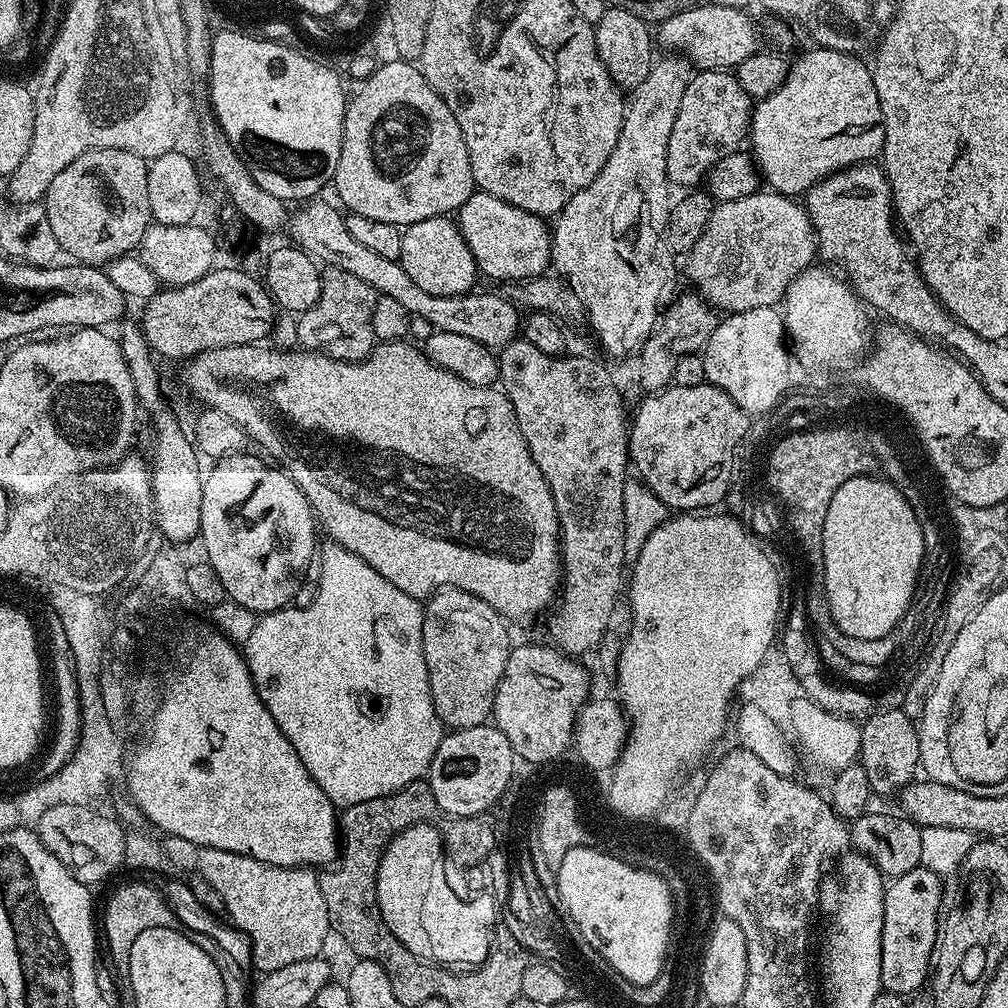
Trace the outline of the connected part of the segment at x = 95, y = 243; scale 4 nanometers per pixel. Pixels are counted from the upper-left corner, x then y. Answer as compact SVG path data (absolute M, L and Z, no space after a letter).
M90 150L74 158L74 162L70 162L70 166L66 166L66 170L62 170L62 174L54 178L54 182L50 182L50 190L42 203L55 237L63 251L68 256L72 255L73 261L107 266L112 260L135 253L139 249L148 225L153 223L150 189L146 187L148 166L149 161L126 150Z

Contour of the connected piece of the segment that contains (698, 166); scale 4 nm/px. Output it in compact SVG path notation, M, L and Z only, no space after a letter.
M719 68L700 70L686 86L682 102L678 106L678 118L670 130L670 142L666 146L666 174L680 190L692 190L707 177L708 171L726 154L741 151L750 132L754 101L742 90L731 71Z

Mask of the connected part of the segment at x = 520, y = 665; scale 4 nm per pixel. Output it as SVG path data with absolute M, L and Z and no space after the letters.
M517 643L508 655L506 670L502 674L502 682L498 682L498 690L494 698L491 719L502 734L506 734L506 742L510 742L512 751L521 761L529 766L544 764L547 760L556 760L564 751L569 751L574 740L576 716L580 708L589 699L588 672L571 656L556 651L547 643L520 644Z

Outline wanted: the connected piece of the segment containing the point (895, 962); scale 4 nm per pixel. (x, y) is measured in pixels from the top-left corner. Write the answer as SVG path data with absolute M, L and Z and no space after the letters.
M923 866L910 870L906 874L895 877L884 889L884 913L882 914L882 974L880 975L880 986L883 991L893 992L905 998L911 997L913 994L919 993L920 987L925 987L926 981L930 976L930 969L934 964L934 953L938 947L938 937L942 927L942 908L940 912L940 903L944 900L944 888L941 877L937 876L935 872L931 872L929 868Z

